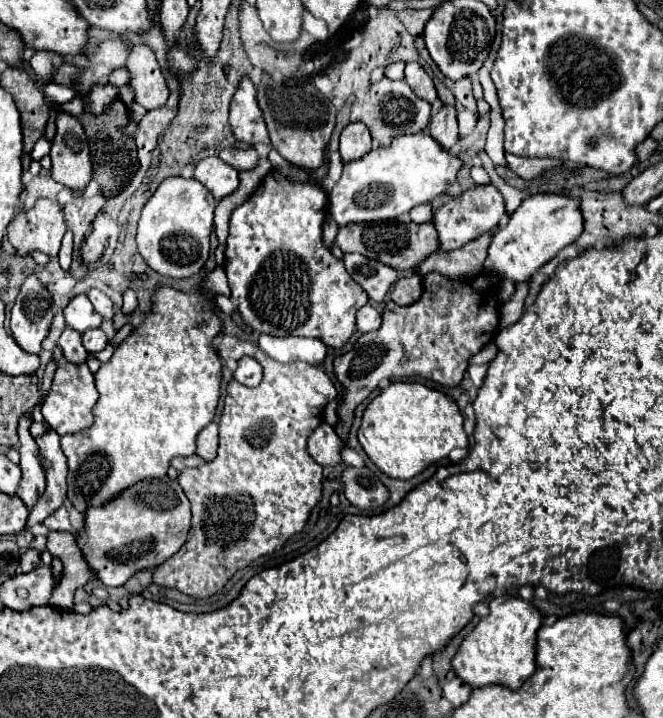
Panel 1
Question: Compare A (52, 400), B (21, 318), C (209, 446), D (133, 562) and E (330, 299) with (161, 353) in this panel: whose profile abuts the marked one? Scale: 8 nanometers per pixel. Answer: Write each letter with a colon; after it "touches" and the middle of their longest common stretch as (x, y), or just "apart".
A: touches (91, 411)
B: apart
C: touches (198, 434)
D: touches (122, 490)
E: touches (228, 282)

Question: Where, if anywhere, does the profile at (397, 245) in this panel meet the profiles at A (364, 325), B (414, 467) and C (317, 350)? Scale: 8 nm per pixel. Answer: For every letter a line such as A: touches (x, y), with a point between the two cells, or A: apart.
A: apart
B: apart
C: apart

